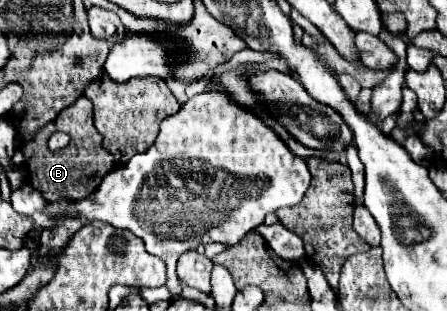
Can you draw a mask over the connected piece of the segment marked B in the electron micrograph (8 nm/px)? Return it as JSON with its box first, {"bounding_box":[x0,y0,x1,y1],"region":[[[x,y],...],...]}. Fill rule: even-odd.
{"bounding_box":[20,95,114,203],"region":[[[84,95],[78,97],[70,107],[62,109],[54,121],[40,127],[30,141],[22,141],[20,149],[26,157],[26,165],[30,167],[30,179],[28,181],[38,191],[42,191],[42,195],[50,203],[64,199],[64,197],[80,199],[88,191],[94,191],[98,187],[98,183],[102,181],[102,177],[114,169],[114,157],[110,155],[110,151],[106,151],[102,147],[102,135],[94,127],[92,101]],[[54,131],[64,131],[70,135],[70,145],[56,151],[56,153],[48,151],[48,147],[46,147],[46,139]],[[72,149],[78,149],[78,153],[72,153]]]}

